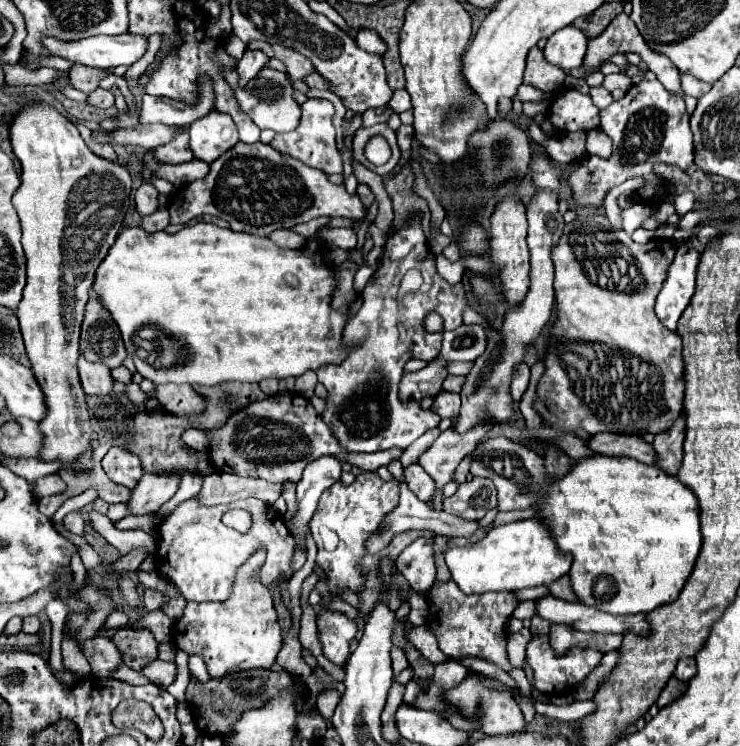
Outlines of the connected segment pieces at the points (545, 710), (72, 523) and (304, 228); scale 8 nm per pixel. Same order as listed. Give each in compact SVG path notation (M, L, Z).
M586 700L586 702L572 702L568 706L554 706L554 704L544 704L544 702L534 702L534 710L538 714L548 714L552 718L558 718L558 720L580 720L582 716L590 714L594 708L592 708L592 700Z
M74 510L70 514L64 516L64 528L72 534L84 534L86 530L86 518L82 514L82 510Z
M323 216L316 219L313 219L307 223L302 223L295 225L291 228L291 231L296 232L305 238L314 237L318 231L318 229L327 224L331 220L331 217Z

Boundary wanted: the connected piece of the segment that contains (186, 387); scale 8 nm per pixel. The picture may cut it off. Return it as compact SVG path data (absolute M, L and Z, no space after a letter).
M164 384L156 386L154 398L164 406L164 410L172 410L172 414L184 414L184 418L192 418L192 414L200 414L204 410L204 398L190 384Z

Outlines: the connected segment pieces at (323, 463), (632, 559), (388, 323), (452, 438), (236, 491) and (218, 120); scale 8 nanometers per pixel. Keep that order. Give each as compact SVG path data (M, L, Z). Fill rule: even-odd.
M332 456L316 458L304 468L304 474L296 486L296 512L292 518L284 518L296 546L294 558L290 562L292 570L300 570L306 562L306 536L308 536L308 522L316 510L320 494L332 486L342 474L342 462Z
M500 434L488 436L488 442L482 440L480 444L482 444L482 446L480 446L480 448L476 450L476 454L474 454L472 474L474 474L474 476L486 476L486 478L490 478L490 480L494 482L494 486L496 486L496 490L498 490L498 510L524 510L524 506L526 506L526 510L528 510L528 508L536 510L538 518L542 520L542 524L546 524L546 528L548 528L552 540L556 542L556 546L560 548L560 552L572 556L572 568L570 568L568 576L570 576L572 588L574 588L574 592L576 592L576 596L578 596L580 602L584 602L584 604L588 604L588 606L598 606L600 610L610 612L610 614L638 614L638 612L650 612L650 610L654 610L656 606L668 604L668 602L672 602L672 600L678 598L678 594L680 594L684 582L688 580L688 576L690 576L690 572L692 572L692 566L694 566L694 562L696 562L696 556L698 556L700 544L702 544L700 522L698 522L698 500L696 500L696 496L692 494L692 490L688 490L682 482L678 482L674 476L662 472L658 466L648 466L648 464L636 462L636 460L632 460L632 458L612 458L612 456L598 456L598 454L578 460L562 478L550 480L548 474L546 474L544 458L542 458L540 454L536 454L534 450L528 450L528 446L524 446L524 444L520 444L520 442L512 442L512 440L508 440L506 436L500 436ZM494 460L502 460L502 462L504 462L504 470L502 470L502 472L496 472L496 470L490 468L490 464L494 464ZM600 578L610 580L610 590L608 590L608 594L606 594L604 598L598 598L596 592L594 592L596 582L598 582Z
M416 212L408 216L406 224L402 228L398 228L396 232L390 234L386 246L384 246L384 254L382 254L382 264L380 268L374 272L374 278L366 284L364 292L364 304L358 310L358 314L354 318L348 320L344 334L342 334L342 342L344 342L344 350L346 350L346 358L340 364L328 364L328 366L320 366L316 370L318 380L326 386L328 390L328 398L326 398L326 410L322 414L324 422L330 426L332 434L336 436L336 440L340 442L342 448L346 448L348 452L376 452L376 450L388 450L388 448L406 448L410 446L416 438L420 438L426 430L436 428L440 422L440 416L434 414L432 410L422 410L418 402L410 402L410 404L400 404L398 400L398 382L402 378L404 372L404 364L410 358L420 358L420 360L434 360L440 354L440 342L442 342L442 334L426 334L422 320L430 310L436 310L442 318L444 318L444 328L446 330L454 330L462 324L462 312L468 306L468 298L466 298L466 290L454 290L454 286L450 282L446 282L440 274L436 274L436 266L434 266L434 256L430 254L428 246L426 246L426 236L422 230L422 222L420 216L416 218ZM410 268L418 268L424 282L416 292L404 294L402 304L404 304L404 326L406 326L406 340L400 342L398 338L398 298L400 298L400 282L404 278L404 274Z
M482 424L466 434L456 434L452 428L448 428L424 454L420 454L418 464L434 478L436 492L442 490L454 478L454 470L460 460L476 448L476 444L490 428L490 424Z
M214 472L204 478L200 500L202 504L230 504L240 498L260 498L266 504L274 504L282 492L280 484L272 484L260 478L240 478L236 474L224 474Z
M212 110L208 118L196 120L188 132L194 158L204 162L214 162L220 154L238 142L238 128L234 120L218 110Z

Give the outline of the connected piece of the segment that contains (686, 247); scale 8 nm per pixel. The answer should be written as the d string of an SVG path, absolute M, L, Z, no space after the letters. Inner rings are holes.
M684 242L678 246L672 266L668 268L668 276L664 286L656 298L656 314L666 328L676 332L678 318L686 310L692 294L694 294L694 280L696 280L696 266L698 266L700 252L690 244Z

